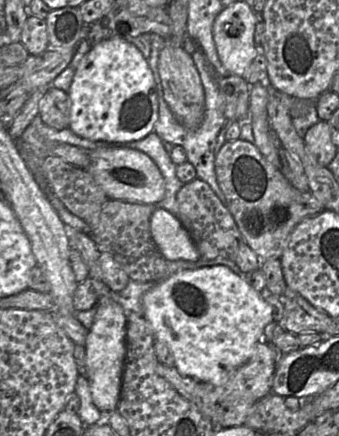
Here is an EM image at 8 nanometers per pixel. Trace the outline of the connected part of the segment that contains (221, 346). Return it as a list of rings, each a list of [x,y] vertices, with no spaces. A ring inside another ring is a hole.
[[[223,265],[178,272],[148,290],[143,296],[143,305],[144,317],[155,334],[155,340],[168,346],[175,368],[184,376],[213,386],[224,384],[237,368],[249,360],[263,338],[270,317],[263,294]]]

